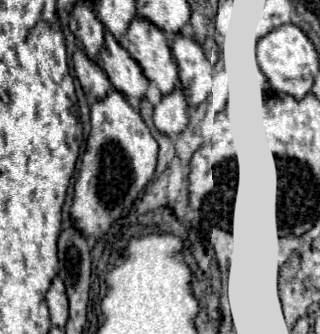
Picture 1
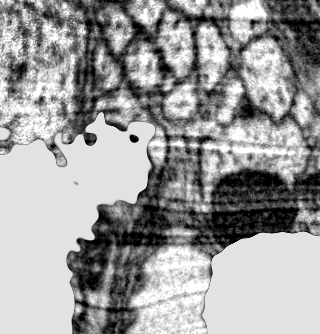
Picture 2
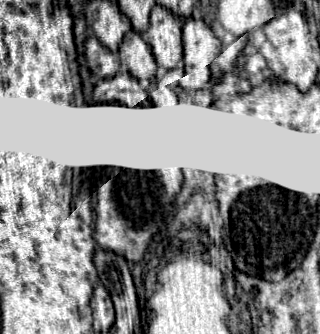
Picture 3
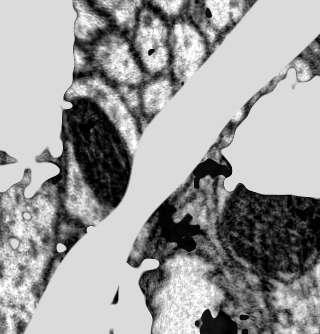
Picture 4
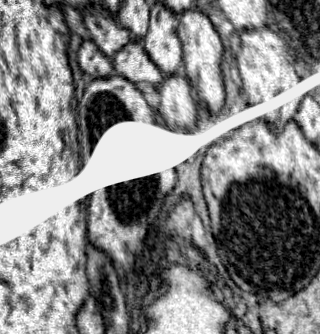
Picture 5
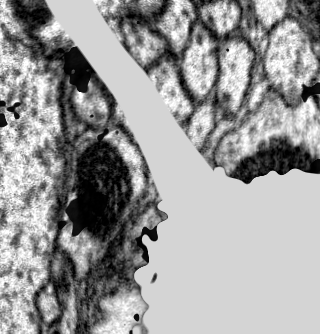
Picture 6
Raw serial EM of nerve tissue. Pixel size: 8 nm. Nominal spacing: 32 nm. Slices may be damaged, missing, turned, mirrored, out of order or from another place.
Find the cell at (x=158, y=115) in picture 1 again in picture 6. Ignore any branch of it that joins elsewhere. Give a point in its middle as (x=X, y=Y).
(x=200, y=125)

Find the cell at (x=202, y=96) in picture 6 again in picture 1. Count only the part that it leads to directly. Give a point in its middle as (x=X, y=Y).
(x=150, y=50)

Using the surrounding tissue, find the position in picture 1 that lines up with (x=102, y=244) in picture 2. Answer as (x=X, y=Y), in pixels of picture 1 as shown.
(x=76, y=257)

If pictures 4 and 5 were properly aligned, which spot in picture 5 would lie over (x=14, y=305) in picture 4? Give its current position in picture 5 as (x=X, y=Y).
(x=40, y=333)

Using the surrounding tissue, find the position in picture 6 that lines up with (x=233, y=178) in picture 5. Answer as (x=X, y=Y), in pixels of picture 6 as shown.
(x=246, y=157)

